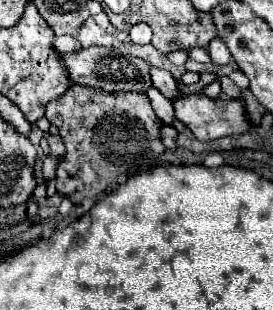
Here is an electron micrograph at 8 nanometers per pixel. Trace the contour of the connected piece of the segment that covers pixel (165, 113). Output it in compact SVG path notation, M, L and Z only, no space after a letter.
M154 87L154 89L148 89L146 95L150 97L156 115L158 115L166 125L170 125L170 123L176 121L176 115L174 115L174 103L172 103L170 99L166 99L156 87Z

